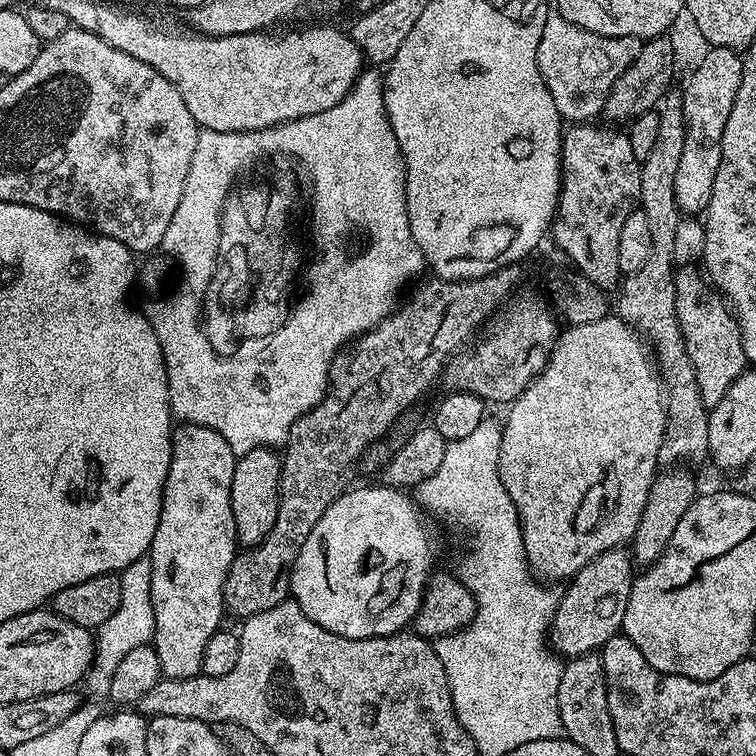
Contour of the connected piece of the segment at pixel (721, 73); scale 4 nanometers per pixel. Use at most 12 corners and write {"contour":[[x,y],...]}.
{"contour":[[709,47],[682,87],[674,174],[684,214],[708,207],[741,53]]}

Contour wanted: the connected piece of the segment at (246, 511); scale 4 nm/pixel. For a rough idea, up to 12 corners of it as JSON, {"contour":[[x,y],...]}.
{"contour":[[276,448],[237,456],[230,506],[236,543],[261,544],[280,501]]}

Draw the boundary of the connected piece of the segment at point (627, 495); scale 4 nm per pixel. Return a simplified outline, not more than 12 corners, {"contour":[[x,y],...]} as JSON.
{"contour":[[557,335],[496,467],[529,569],[627,545],[658,475],[653,353]]}

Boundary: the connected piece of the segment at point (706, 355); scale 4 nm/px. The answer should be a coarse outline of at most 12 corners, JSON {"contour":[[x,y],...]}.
{"contour":[[675,269],[678,326],[708,409],[746,371],[733,309]]}

